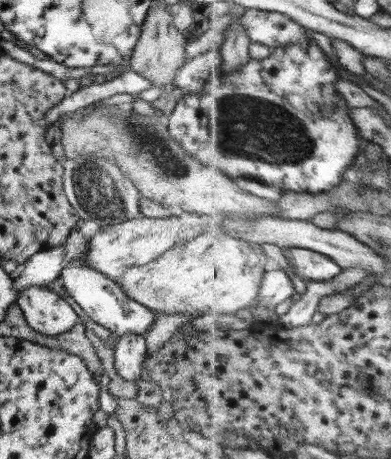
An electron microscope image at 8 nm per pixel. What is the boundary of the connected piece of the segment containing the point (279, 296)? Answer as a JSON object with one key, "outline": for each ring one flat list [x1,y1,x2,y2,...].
{"outline":[[272,270,265,273,260,296,256,303,266,305,268,309,273,310,279,303,290,299,293,293,295,293,295,285,293,285,289,273,282,270]]}

